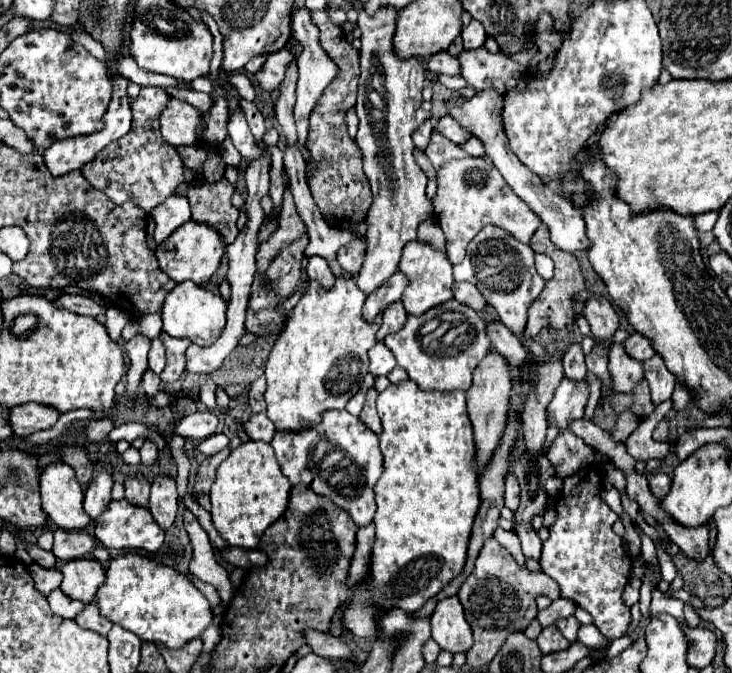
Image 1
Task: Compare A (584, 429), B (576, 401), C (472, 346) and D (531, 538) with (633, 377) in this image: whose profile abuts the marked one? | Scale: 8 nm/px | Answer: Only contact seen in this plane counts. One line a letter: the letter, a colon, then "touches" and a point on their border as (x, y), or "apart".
A: apart
B: apart
C: apart
D: apart

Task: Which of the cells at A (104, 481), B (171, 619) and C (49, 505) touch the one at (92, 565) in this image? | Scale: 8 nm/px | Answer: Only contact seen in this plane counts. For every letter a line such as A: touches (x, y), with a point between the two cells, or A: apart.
A: apart
B: touches (101, 585)
C: apart

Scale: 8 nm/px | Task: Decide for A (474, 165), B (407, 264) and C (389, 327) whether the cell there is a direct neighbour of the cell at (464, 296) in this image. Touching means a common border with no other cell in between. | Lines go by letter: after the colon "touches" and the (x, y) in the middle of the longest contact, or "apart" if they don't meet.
A: apart
B: touches (452, 290)
C: apart

